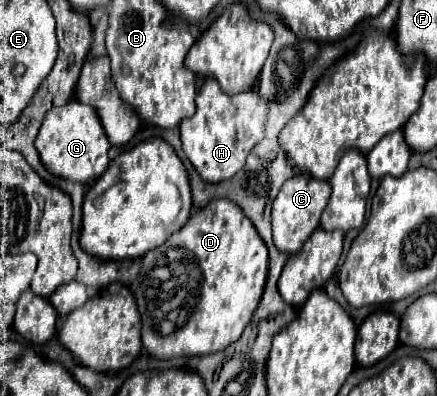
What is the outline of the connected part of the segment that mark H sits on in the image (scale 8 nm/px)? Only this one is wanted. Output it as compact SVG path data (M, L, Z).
M213 78L205 80L201 90L197 92L195 102L197 112L179 124L183 152L205 182L217 184L221 180L231 180L239 170L245 168L245 160L253 146L263 140L269 104L257 90L229 96Z

